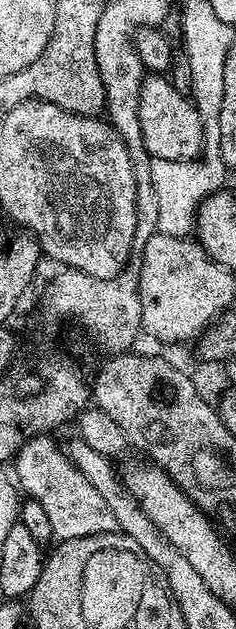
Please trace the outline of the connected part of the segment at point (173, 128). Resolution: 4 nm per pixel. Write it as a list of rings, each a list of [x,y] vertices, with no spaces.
[[[147,74],[142,80],[138,98],[140,113],[140,133],[144,137],[146,152],[151,159],[168,161],[194,161],[203,154],[203,116],[187,96],[174,88],[173,82],[165,74]]]

